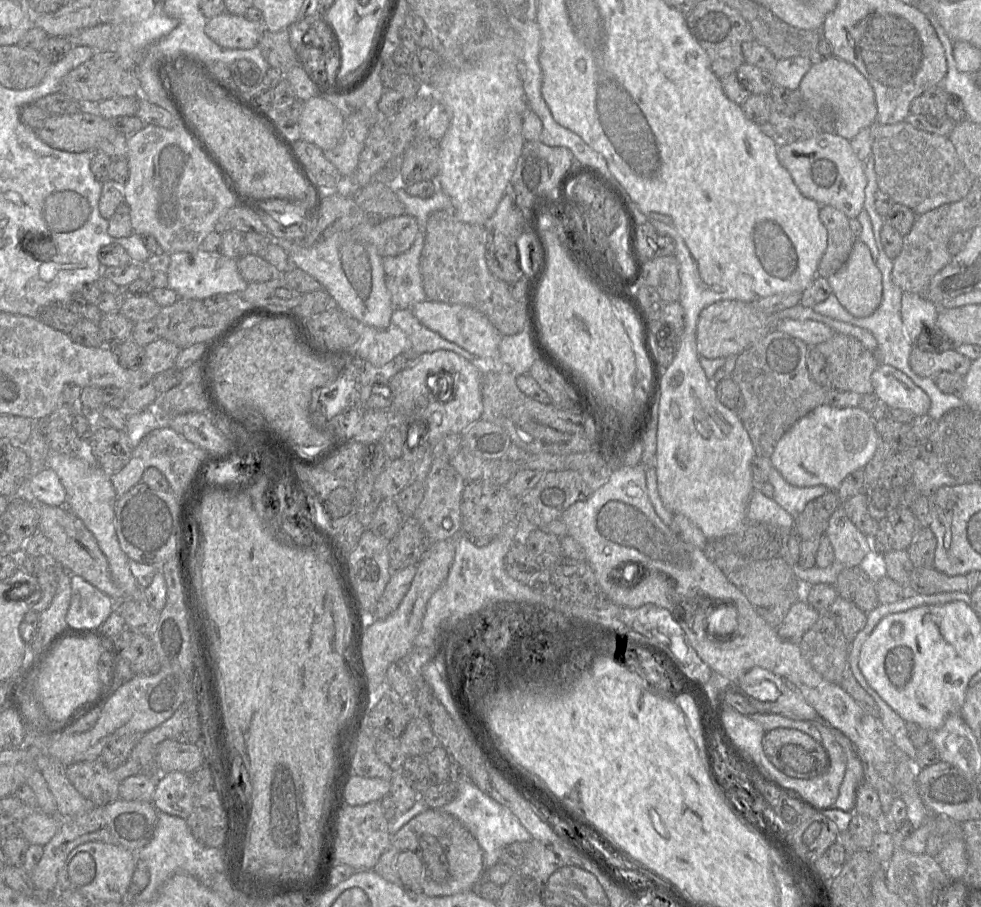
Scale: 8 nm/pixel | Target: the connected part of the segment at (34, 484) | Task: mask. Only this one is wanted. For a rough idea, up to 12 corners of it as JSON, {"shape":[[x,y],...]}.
{"shape":[[51,468],[25,483],[20,495],[65,506],[66,492]]}

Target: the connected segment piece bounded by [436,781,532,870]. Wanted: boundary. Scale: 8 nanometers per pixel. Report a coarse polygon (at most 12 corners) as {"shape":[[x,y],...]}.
{"shape":[[472,781],[442,809],[457,818],[483,850],[484,870],[505,846],[530,842],[508,807]]}

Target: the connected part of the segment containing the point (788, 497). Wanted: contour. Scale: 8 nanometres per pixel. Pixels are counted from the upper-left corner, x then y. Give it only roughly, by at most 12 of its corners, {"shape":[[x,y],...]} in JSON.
{"shape":[[774,467],[772,499],[793,517],[829,491],[823,485],[793,486]]}

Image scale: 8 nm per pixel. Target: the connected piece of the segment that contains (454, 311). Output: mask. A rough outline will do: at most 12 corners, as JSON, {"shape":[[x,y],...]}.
{"shape":[[427,299],[410,310],[425,327],[479,358],[502,336],[464,304]]}

